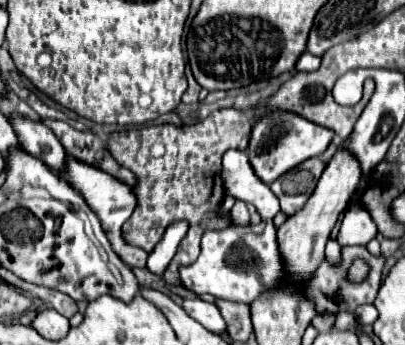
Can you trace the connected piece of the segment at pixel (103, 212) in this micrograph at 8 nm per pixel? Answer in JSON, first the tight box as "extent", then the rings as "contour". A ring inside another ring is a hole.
{"extent":[59,154,148,268],"contour":[[[67,154],[67,168],[63,168],[63,172],[59,172],[59,176],[63,180],[67,180],[81,196],[83,200],[89,204],[89,208],[97,214],[97,218],[101,220],[101,226],[103,226],[103,232],[107,236],[107,240],[111,242],[111,248],[113,252],[125,262],[129,264],[129,268],[145,268],[148,253],[141,248],[137,248],[128,245],[122,238],[121,226],[125,220],[129,220],[129,216],[133,214],[135,210],[135,194],[133,194],[133,188],[123,184],[121,180],[115,180],[115,176],[103,172],[101,168],[95,168],[91,164],[85,164],[81,160],[75,160],[75,156]]]}

